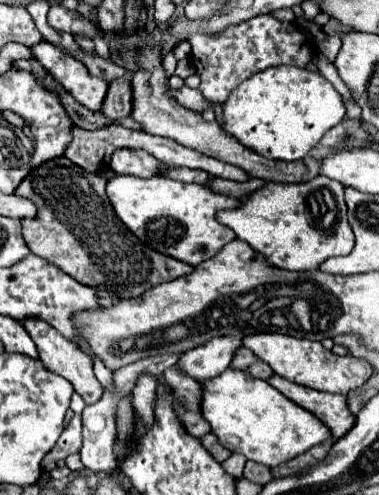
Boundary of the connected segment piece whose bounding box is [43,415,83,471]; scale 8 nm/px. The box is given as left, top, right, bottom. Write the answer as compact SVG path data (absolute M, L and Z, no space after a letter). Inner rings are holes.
M73 415L73 419L65 427L65 431L61 433L55 447L43 457L43 469L51 471L59 459L65 459L71 453L77 453L81 449L81 443L83 443L83 439L81 439L81 415Z

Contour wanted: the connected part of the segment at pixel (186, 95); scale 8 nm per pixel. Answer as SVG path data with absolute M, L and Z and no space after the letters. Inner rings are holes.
M183 87L181 91L173 91L173 89L171 89L171 93L173 93L173 97L175 97L181 105L185 105L187 109L195 109L195 111L211 109L211 101L207 101L207 99L199 93L199 89Z

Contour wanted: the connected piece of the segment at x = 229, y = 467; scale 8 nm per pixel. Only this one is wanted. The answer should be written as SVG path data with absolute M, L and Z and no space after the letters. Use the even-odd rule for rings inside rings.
M231 455L229 459L225 459L221 465L223 465L223 469L231 475L231 477L235 477L235 479L239 479L241 475L243 475L243 467L245 467L245 457L243 455Z

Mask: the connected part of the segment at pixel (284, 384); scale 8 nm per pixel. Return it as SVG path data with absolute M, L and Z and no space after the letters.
M273 375L269 383L277 391L281 391L285 397L289 397L293 403L307 409L321 423L325 423L331 429L331 435L335 439L341 439L355 425L355 415L351 415L347 397L343 397L343 395L331 395L331 393L319 393L313 389L303 389L301 385L291 385L291 381L283 381L283 377L279 377L279 375Z

